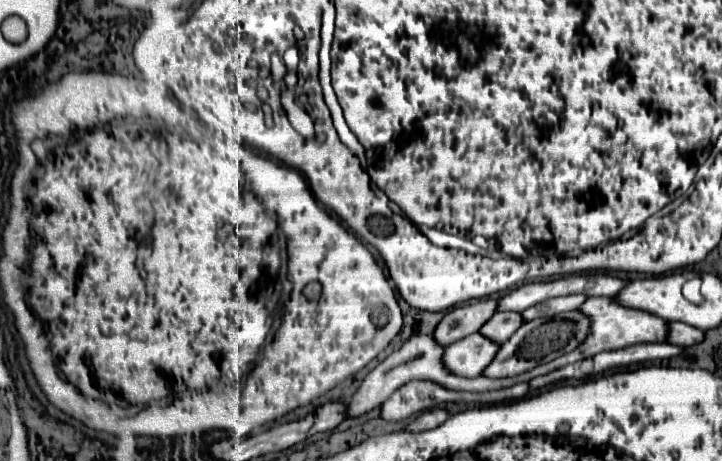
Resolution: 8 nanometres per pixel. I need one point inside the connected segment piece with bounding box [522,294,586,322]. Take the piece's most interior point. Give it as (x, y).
(565, 303)

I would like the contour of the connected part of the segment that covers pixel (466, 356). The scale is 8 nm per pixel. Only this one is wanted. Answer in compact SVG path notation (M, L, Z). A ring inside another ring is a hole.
M476 332L454 342L452 346L446 346L442 354L442 366L446 366L446 370L450 370L452 374L476 378L492 362L498 348L500 346Z

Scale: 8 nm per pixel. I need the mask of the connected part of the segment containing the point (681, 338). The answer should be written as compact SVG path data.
M672 322L668 324L668 336L666 336L666 342L674 342L676 346L692 346L692 344L698 344L702 342L704 338L704 332L694 328L694 326L688 326L688 324L682 324L682 322Z

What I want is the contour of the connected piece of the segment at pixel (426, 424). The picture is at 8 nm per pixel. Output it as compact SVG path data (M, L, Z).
M434 408L434 410L428 410L428 412L422 412L414 422L410 422L406 426L406 432L422 432L422 430L432 430L436 426L440 426L444 420L448 418L448 412L446 410L440 410L440 408Z

